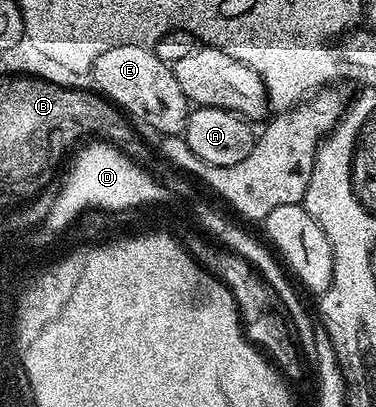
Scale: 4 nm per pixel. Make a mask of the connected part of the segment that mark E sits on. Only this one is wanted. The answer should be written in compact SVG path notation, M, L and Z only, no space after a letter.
M119 45L110 47L110 51L102 51L102 55L94 59L90 80L109 101L115 101L129 118L137 122L145 121L160 135L180 135L188 126L190 102L187 95L182 87L178 87L178 79L171 65L162 63L162 59L158 59L156 52L147 45Z

